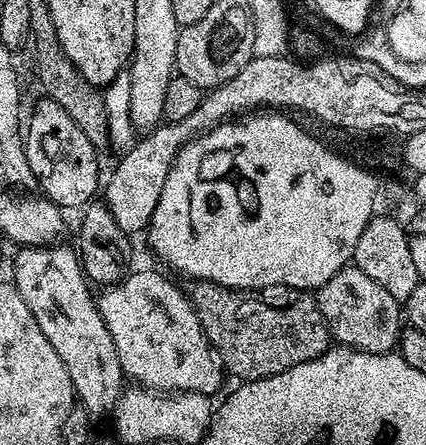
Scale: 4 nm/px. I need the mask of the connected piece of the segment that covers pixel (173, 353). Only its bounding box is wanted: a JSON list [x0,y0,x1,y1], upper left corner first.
[97,269,225,395]

